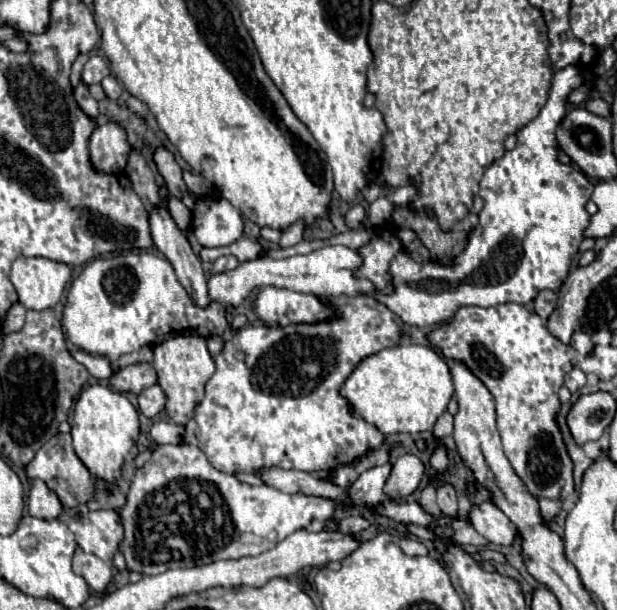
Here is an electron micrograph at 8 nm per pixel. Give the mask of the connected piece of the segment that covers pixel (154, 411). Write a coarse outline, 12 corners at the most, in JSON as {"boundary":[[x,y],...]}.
{"boundary":[[153,384],[139,394],[147,418],[163,412],[165,392]]}

